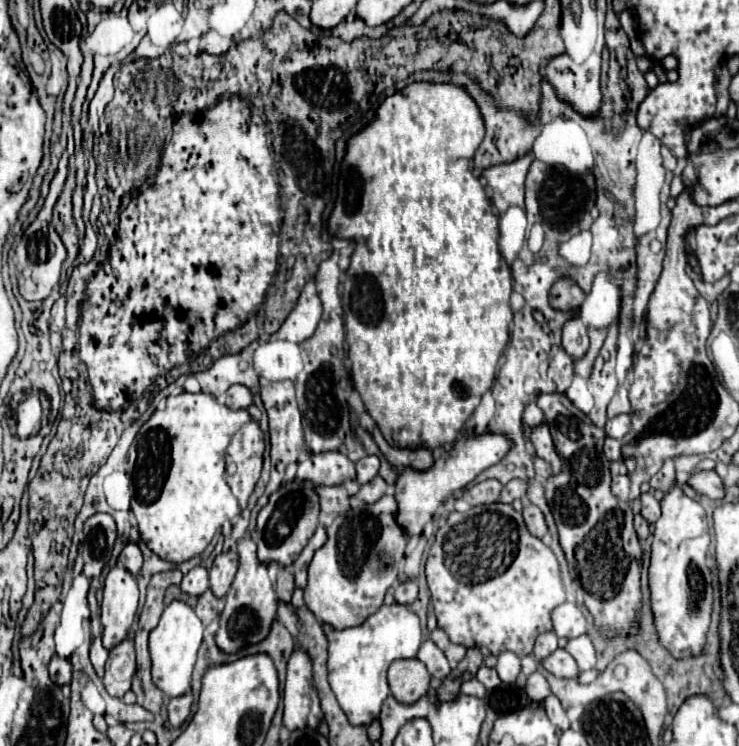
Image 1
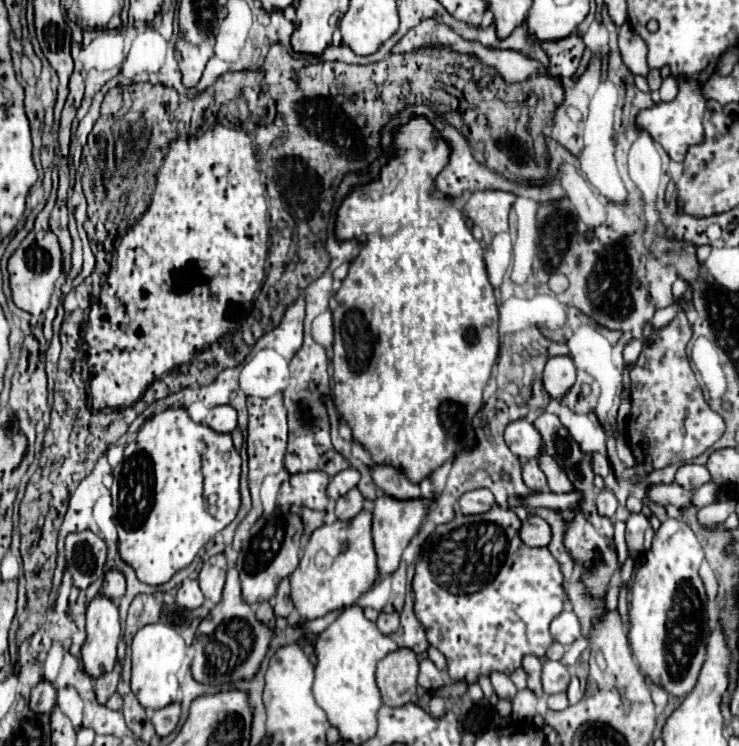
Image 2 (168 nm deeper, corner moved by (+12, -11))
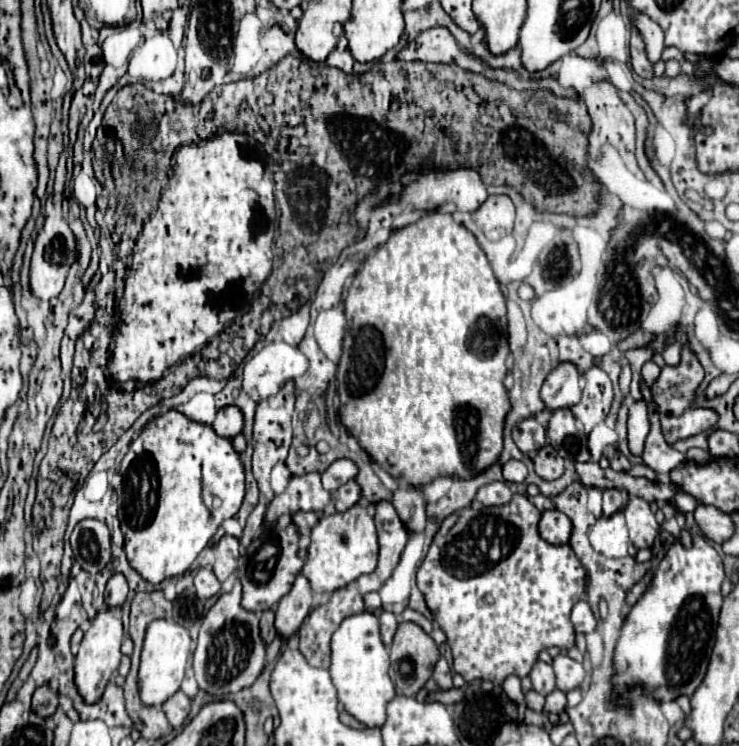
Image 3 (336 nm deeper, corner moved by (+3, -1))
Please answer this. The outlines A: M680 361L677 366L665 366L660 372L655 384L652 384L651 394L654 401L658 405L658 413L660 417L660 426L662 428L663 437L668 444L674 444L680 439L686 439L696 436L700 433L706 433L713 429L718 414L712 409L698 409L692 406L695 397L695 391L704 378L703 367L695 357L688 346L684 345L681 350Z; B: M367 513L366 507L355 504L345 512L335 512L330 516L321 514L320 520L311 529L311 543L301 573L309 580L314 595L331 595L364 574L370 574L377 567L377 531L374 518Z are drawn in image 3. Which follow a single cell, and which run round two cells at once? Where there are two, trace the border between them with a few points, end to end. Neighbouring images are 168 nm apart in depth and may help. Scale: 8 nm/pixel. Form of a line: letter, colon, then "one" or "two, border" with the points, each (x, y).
A: one
B: one

